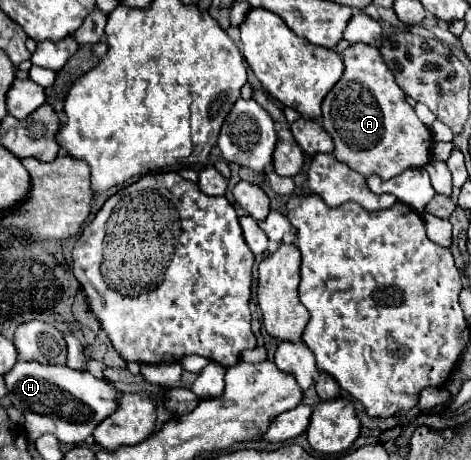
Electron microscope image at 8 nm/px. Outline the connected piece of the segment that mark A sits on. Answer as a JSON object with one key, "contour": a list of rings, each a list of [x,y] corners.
{"contour":[[[352,44],[344,50],[342,60],[344,74],[322,102],[322,126],[336,144],[334,156],[366,178],[376,174],[382,180],[430,162],[432,132],[406,102],[404,90],[396,84],[378,48],[372,44]]]}

